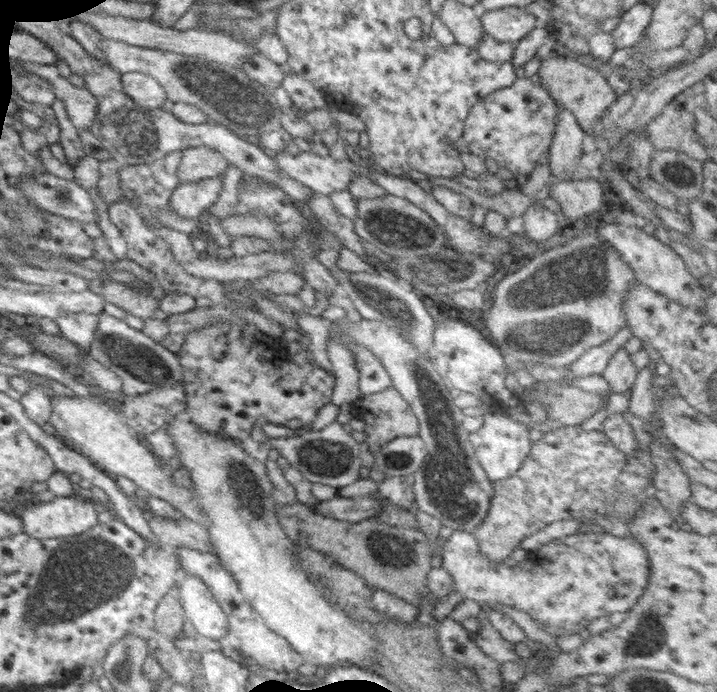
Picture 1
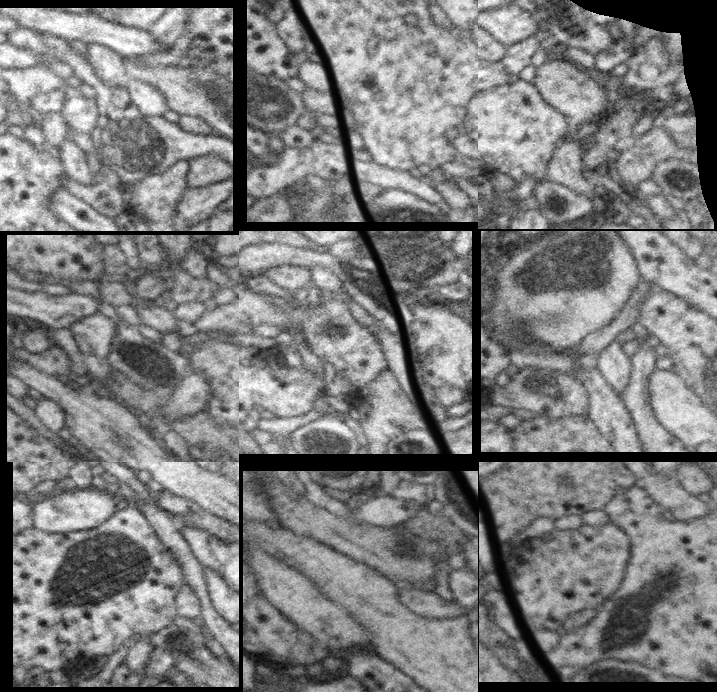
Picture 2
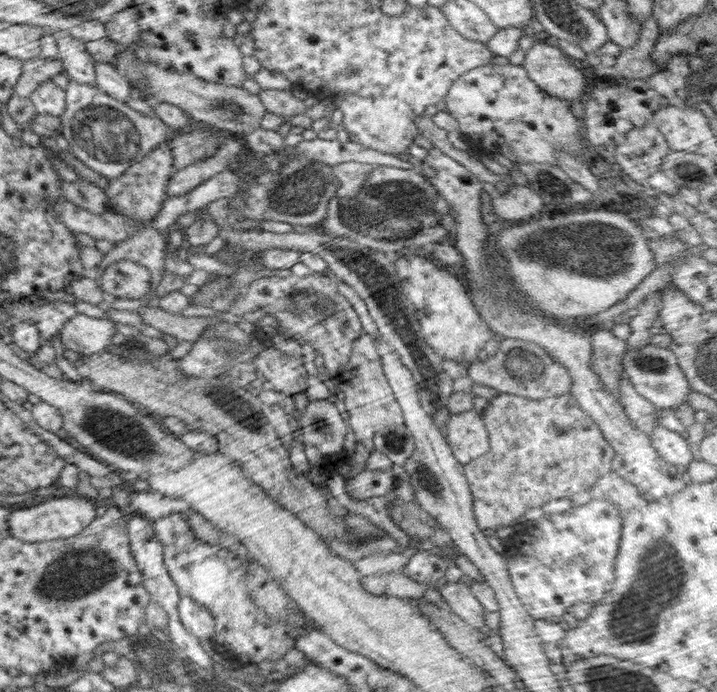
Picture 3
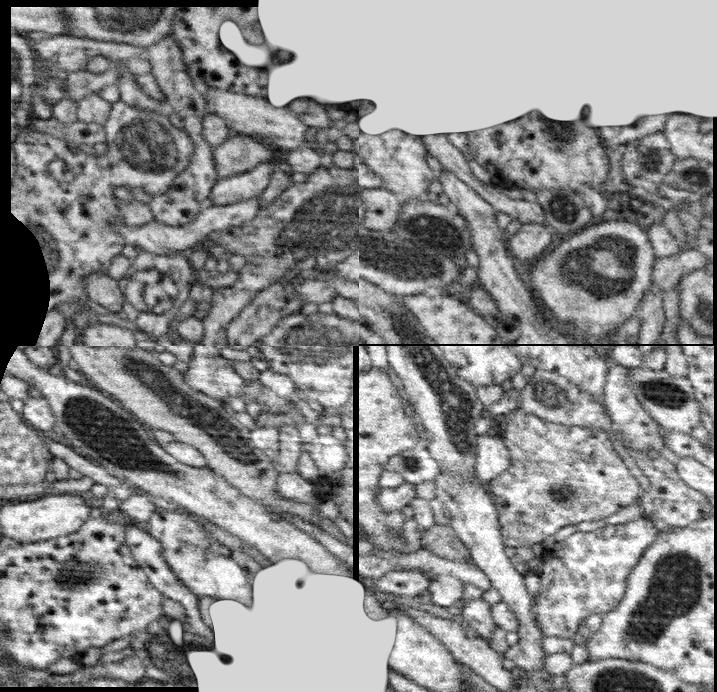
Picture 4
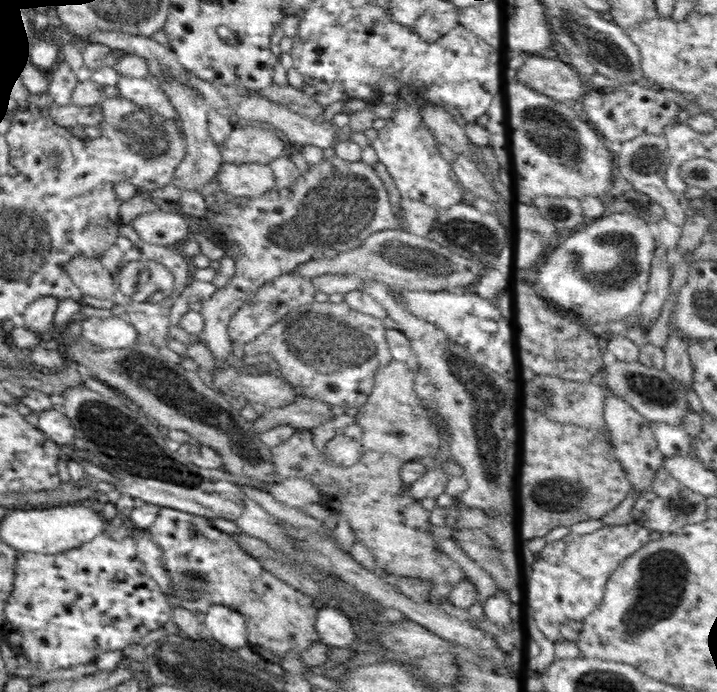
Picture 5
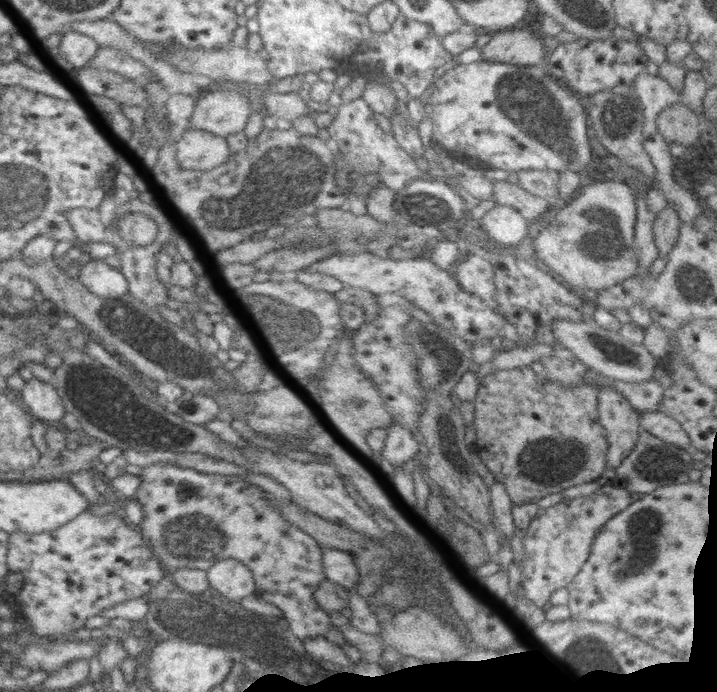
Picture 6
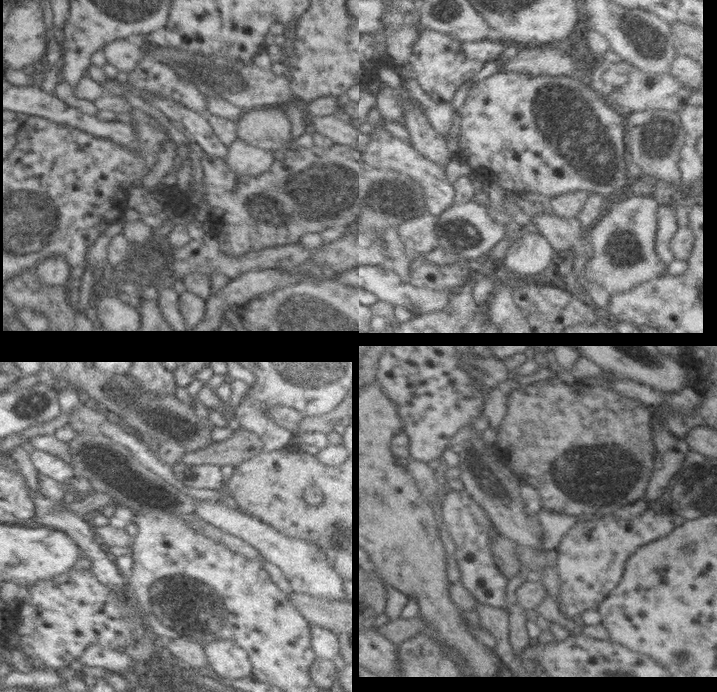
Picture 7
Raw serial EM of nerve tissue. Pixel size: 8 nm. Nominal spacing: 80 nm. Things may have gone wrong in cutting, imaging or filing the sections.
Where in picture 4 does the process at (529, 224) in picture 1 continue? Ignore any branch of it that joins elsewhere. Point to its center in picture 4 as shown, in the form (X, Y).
(532, 241)

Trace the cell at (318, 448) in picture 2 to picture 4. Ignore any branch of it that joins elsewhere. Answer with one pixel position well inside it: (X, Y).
(329, 454)

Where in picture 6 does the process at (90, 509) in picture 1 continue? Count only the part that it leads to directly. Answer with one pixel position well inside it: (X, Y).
(35, 508)

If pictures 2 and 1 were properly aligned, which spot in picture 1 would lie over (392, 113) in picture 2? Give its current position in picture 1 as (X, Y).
(397, 121)

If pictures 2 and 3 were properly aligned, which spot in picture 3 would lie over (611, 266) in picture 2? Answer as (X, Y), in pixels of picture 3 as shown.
(615, 257)

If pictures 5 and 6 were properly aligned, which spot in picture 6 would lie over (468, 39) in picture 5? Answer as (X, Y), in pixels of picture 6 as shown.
(410, 25)

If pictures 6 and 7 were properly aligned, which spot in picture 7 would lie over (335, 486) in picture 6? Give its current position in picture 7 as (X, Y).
(323, 563)

